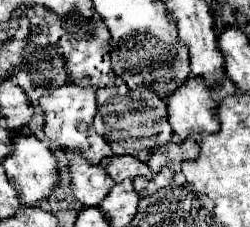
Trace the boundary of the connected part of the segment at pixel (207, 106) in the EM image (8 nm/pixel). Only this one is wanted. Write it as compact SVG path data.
M188 78L186 84L168 96L168 122L178 140L186 140L200 132L218 132L218 104L210 98L202 78Z

